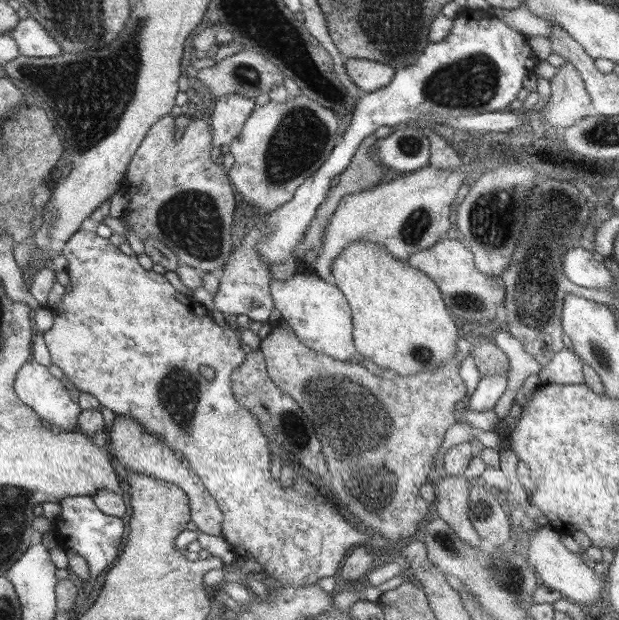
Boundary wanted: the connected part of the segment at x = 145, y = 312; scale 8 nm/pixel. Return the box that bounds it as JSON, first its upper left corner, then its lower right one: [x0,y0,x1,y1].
[42,230,371,586]

